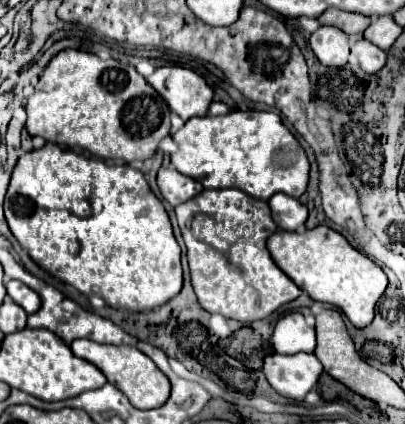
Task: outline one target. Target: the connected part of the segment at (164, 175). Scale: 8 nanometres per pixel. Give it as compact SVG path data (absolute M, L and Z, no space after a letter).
M166 167L166 169L158 171L158 187L160 187L162 197L172 207L196 197L204 189L198 181L178 173L174 167Z

